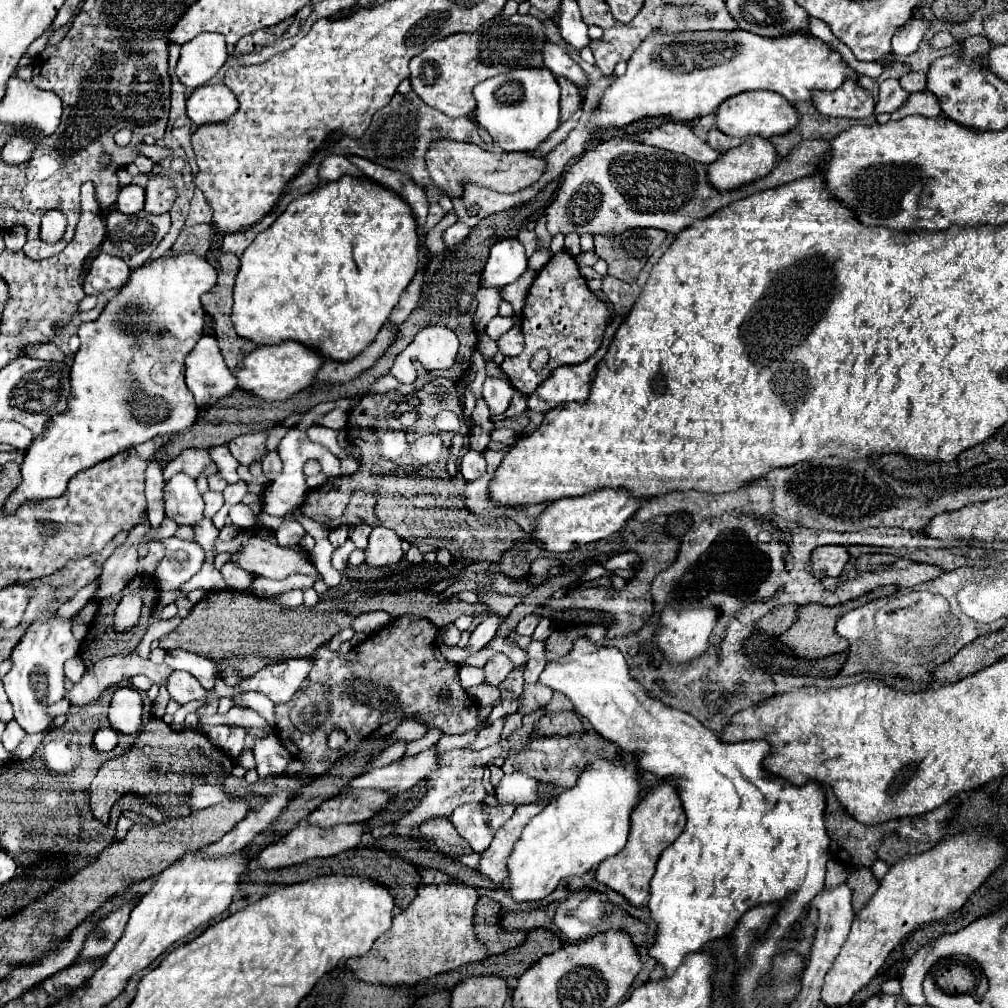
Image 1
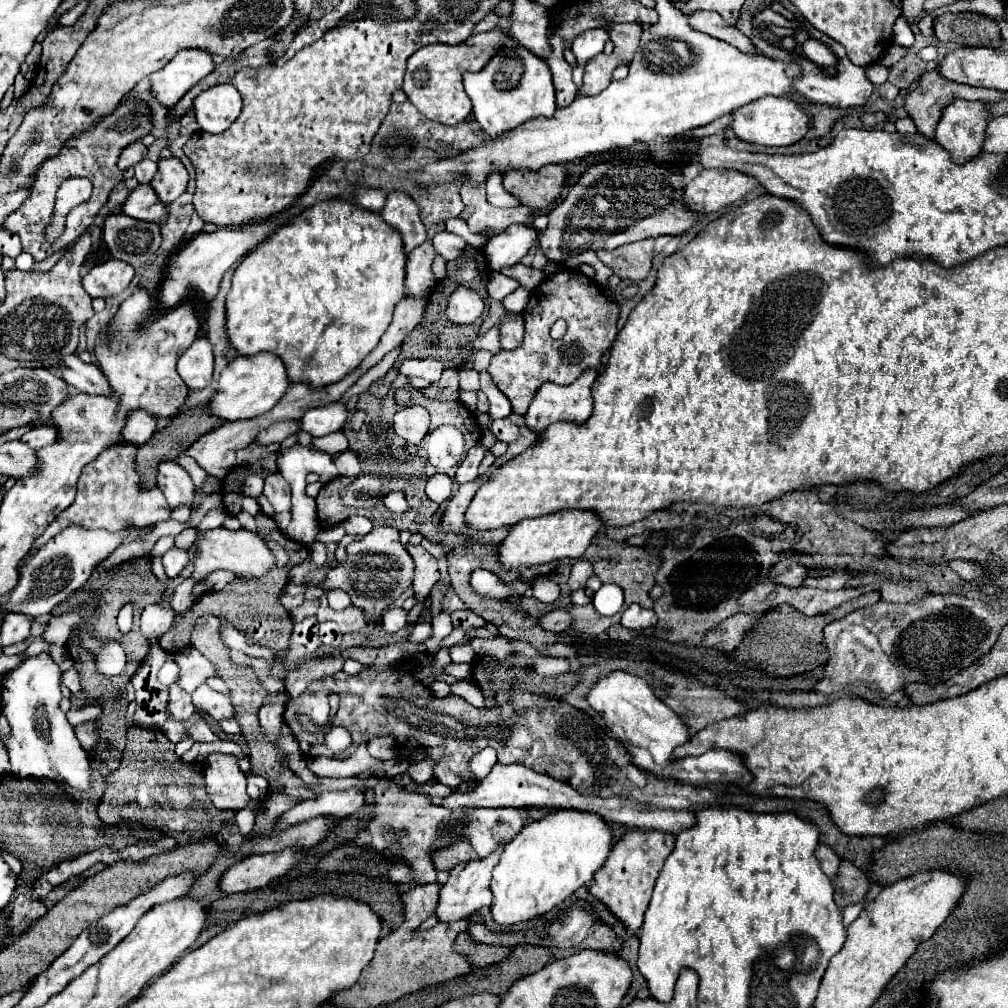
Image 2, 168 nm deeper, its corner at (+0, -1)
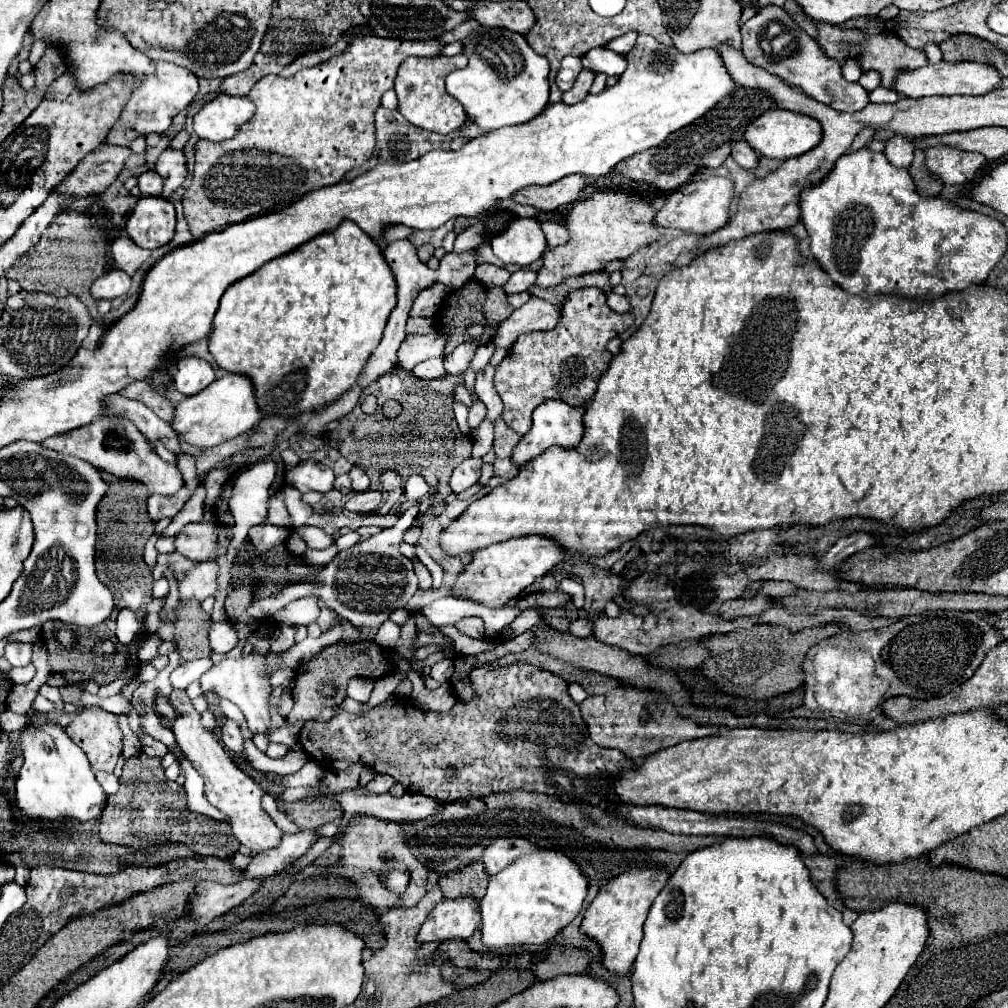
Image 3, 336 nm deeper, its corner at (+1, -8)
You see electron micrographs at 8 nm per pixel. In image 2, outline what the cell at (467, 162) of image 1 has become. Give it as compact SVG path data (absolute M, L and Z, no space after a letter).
M544 165L540 171L510 169L502 175L502 183L520 203L534 209L544 209L560 197L560 189L566 179L562 165Z

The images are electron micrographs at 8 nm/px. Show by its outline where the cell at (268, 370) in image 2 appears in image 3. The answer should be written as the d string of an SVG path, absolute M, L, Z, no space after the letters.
M225 372L213 384L209 384L199 394L183 398L175 404L175 416L171 428L181 436L187 444L197 448L211 448L231 440L239 434L251 432L261 422L261 412L253 400L253 384L249 378Z

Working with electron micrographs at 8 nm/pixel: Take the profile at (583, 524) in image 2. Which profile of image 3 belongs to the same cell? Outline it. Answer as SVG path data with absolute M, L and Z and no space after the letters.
M521 536L505 540L495 546L473 552L471 562L463 568L457 582L451 586L451 594L455 598L465 598L477 604L485 604L489 608L505 608L509 600L519 598L527 586L531 586L537 578L553 570L563 558L565 552L561 552L553 544L553 540L543 536Z

